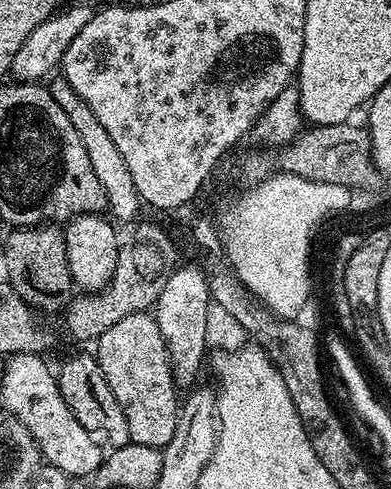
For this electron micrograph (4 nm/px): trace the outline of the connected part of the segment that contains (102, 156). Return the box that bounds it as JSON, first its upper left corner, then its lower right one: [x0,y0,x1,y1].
[48,78,142,223]

